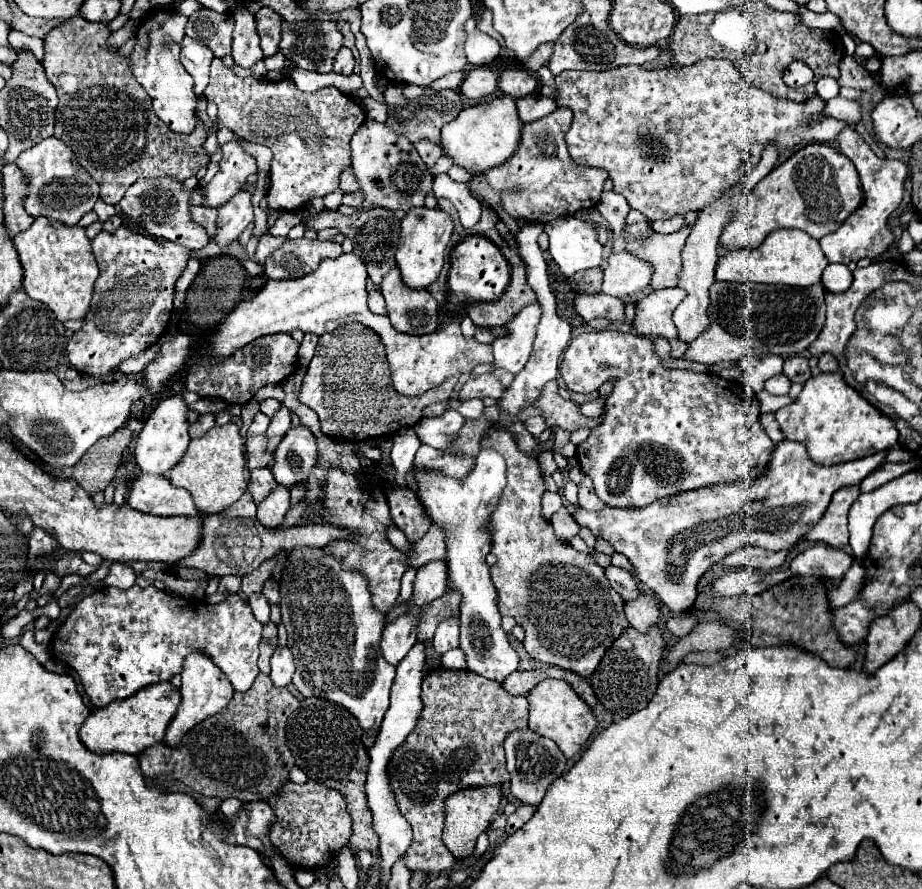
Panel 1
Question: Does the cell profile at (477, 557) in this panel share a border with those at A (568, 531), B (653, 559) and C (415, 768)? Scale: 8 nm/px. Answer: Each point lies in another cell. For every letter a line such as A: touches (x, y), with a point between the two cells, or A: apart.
A: apart
B: apart
C: touches (485, 677)

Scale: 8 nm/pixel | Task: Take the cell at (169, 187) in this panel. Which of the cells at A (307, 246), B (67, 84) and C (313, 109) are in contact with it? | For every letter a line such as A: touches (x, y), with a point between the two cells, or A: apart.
A: apart
B: touches (150, 178)
C: apart

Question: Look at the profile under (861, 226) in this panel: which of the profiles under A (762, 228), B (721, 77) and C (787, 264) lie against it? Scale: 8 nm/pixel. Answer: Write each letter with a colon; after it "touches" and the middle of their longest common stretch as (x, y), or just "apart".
A: touches (861, 190)
B: touches (840, 132)
C: touches (823, 252)

